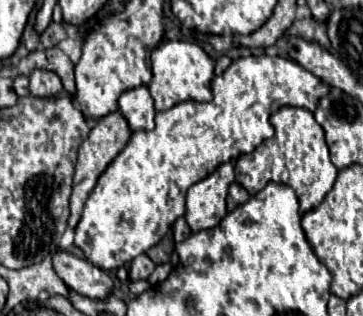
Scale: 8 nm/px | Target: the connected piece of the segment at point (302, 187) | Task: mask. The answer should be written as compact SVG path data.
M280 107L270 115L274 137L262 141L252 153L244 153L236 161L236 183L250 195L256 195L268 181L290 185L300 201L300 213L306 213L322 203L332 189L338 169L332 165L324 141L324 129L316 123L314 115L302 107Z

